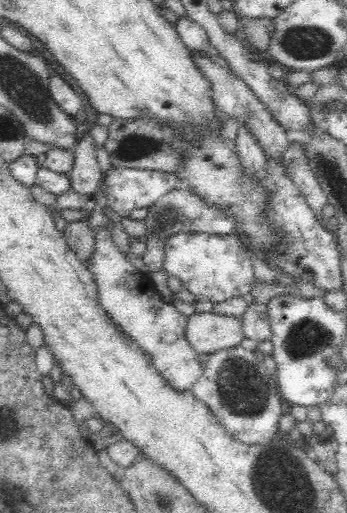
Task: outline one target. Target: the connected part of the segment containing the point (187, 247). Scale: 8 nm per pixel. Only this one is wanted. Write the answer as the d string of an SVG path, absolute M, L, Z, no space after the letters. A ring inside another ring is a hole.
M182 232L172 235L164 246L162 270L166 275L177 276L198 301L217 303L235 296L248 297L257 279L253 263L239 241L239 236L184 235Z

